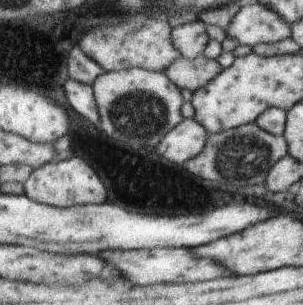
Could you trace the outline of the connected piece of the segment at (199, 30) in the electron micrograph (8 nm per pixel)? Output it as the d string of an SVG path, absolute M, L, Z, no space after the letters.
M193 21L173 28L172 37L173 47L181 51L181 57L189 59L201 56L210 41L203 21Z

